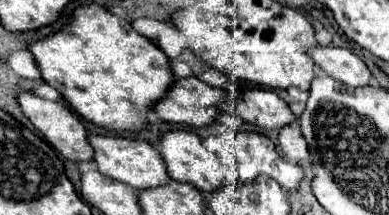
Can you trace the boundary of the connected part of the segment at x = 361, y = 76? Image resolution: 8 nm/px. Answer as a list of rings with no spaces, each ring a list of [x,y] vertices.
[[[313,46],[307,52],[313,62],[327,72],[331,78],[343,82],[345,86],[367,86],[371,80],[371,72],[365,66],[365,62],[355,56],[349,48],[339,48],[339,46]]]

